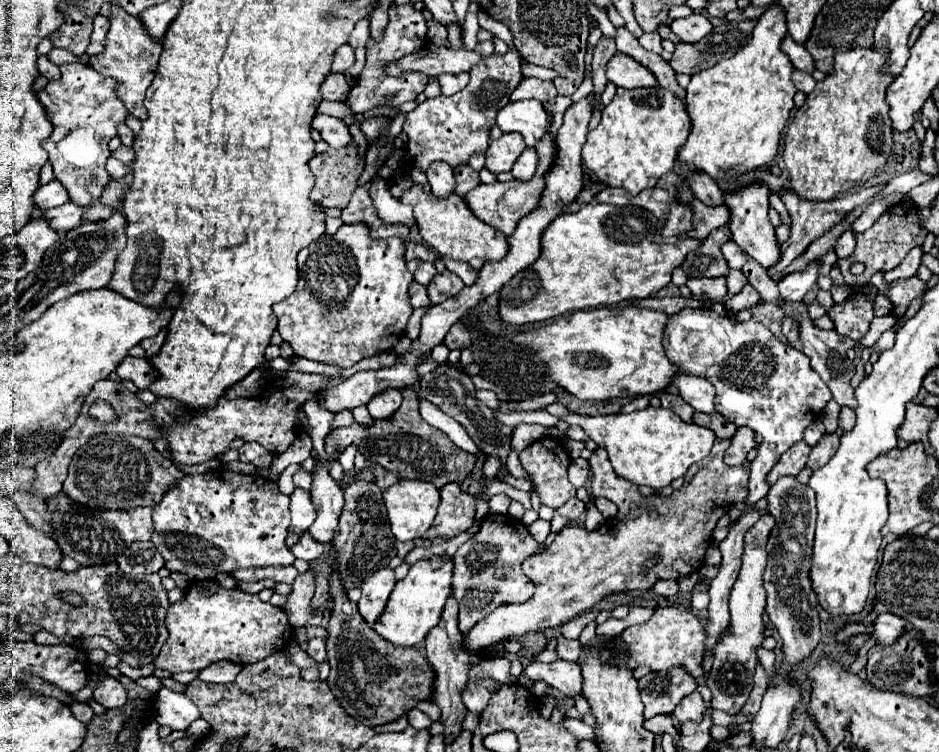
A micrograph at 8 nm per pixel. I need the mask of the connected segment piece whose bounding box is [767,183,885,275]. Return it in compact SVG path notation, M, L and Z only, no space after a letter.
M885 183L875 185L875 187L869 187L869 189L867 189L867 187L859 187L859 189L855 189L855 191L849 191L849 193L841 195L839 199L831 199L831 201L813 201L813 203L807 203L807 201L801 199L799 195L785 191L783 203L785 203L789 215L791 215L791 221L793 221L793 225L791 225L791 237L789 237L789 241L785 241L785 243L781 245L781 259L779 259L779 263L773 265L767 273L771 275L771 273L783 271L783 269L785 269L795 257L799 257L815 239L819 239L821 235L825 235L831 227L835 227L837 223L841 223L851 211L855 211L855 209L861 207L861 205L865 205L867 199L871 199L871 197L877 195L877 193L881 193L883 189L885 189Z

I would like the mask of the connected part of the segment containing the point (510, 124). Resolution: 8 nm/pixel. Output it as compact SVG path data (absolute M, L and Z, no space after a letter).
M509 101L497 113L497 127L503 133L519 133L527 147L535 147L549 127L549 117L539 101Z

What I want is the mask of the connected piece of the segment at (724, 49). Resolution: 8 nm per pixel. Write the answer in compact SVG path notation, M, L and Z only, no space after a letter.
M747 19L741 23L721 23L711 29L709 35L701 39L701 43L675 43L675 53L671 59L671 67L675 73L693 75L701 69L707 69L721 59L729 59L739 49L747 45L747 37L751 37L751 31L755 27L757 19Z

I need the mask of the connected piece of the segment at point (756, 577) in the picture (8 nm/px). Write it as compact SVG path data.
M763 515L743 537L743 559L741 559L741 571L733 585L731 597L729 597L729 609L731 609L731 625L721 637L721 641L713 649L713 667L707 673L707 687L711 689L711 709L721 709L729 715L735 715L741 711L743 703L749 699L751 687L753 687L753 675L755 667L759 665L757 647L763 645L765 639L765 627L763 627L763 611L765 611L765 589L763 589L763 571L767 563L767 539L775 525L775 519L771 515Z

